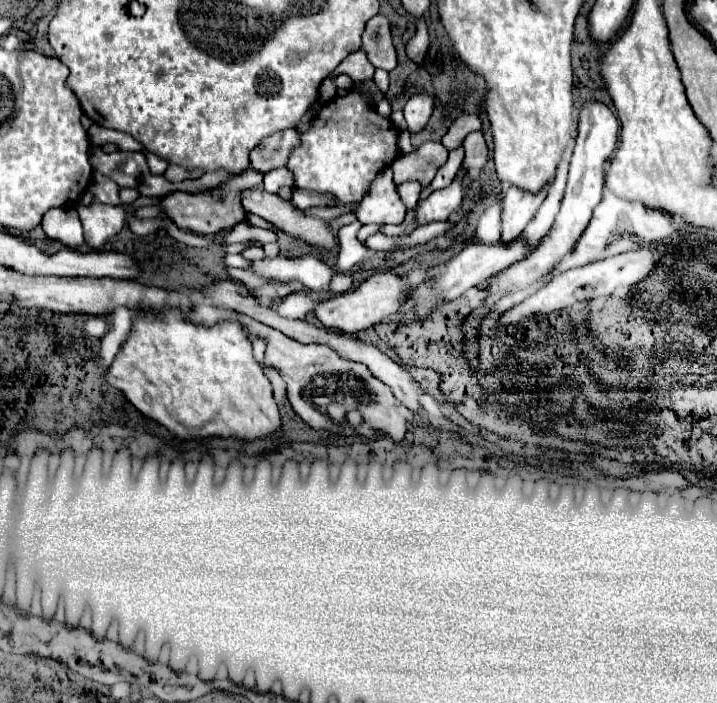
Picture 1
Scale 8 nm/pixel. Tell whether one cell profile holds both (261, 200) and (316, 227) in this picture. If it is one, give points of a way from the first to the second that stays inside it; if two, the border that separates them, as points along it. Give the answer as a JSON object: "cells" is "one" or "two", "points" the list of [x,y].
{"cells":"one","points":[[290,221]]}

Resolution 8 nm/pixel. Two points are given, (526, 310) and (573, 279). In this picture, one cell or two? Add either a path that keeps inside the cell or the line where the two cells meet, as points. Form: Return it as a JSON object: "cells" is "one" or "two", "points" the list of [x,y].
{"cells":"one","points":[[552,291]]}

